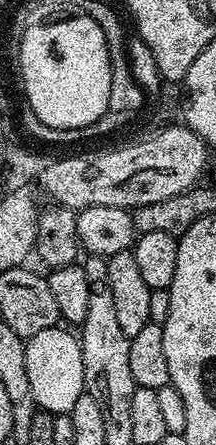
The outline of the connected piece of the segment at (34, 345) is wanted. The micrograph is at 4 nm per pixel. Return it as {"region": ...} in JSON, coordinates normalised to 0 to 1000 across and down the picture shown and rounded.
{"region":[[[287,730],[208,737],[171,755],[120,762],[116,829],[134,834],[134,865],[153,872],[167,915],[231,930],[324,930],[338,908],[394,883],[394,818],[375,809],[375,773],[361,757],[292,742]]]}

